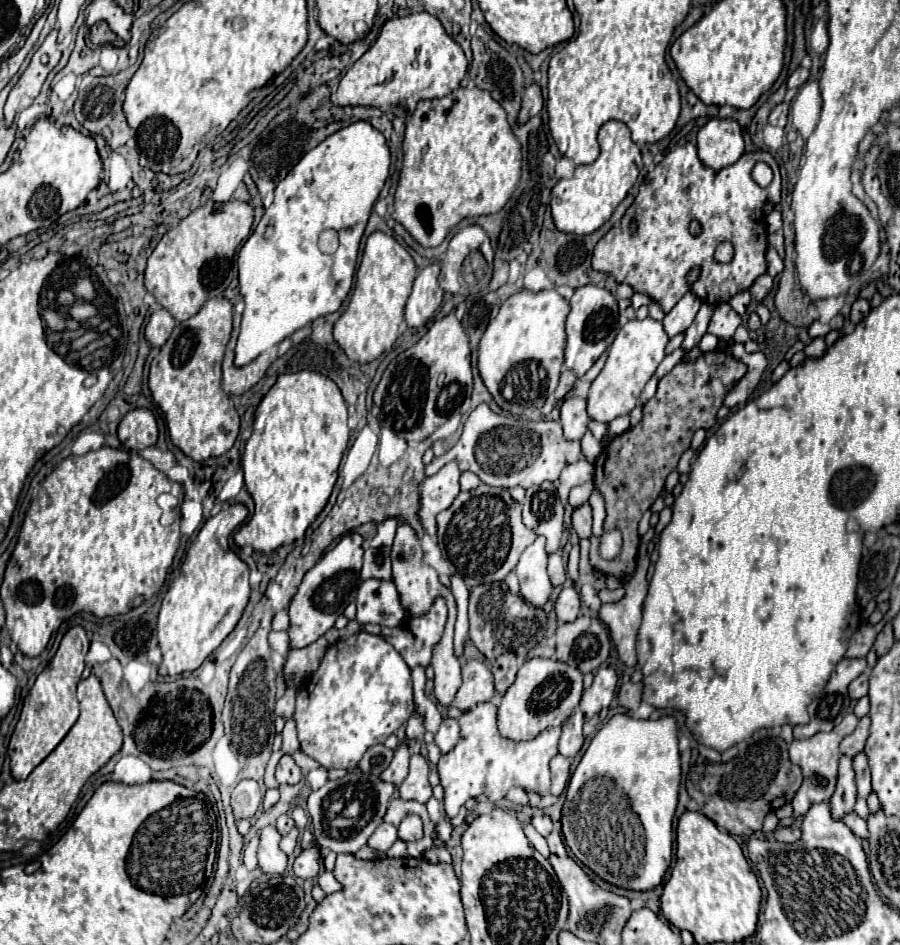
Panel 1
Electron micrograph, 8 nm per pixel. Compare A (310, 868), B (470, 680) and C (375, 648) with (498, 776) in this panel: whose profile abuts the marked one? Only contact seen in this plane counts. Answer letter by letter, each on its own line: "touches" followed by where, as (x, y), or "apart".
A: apart
B: touches (480, 703)
C: apart

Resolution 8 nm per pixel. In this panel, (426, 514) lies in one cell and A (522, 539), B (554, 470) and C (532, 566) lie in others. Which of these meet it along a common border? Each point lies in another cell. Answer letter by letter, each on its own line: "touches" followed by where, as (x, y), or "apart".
A: touches (443, 510)
B: touches (444, 465)
C: apart

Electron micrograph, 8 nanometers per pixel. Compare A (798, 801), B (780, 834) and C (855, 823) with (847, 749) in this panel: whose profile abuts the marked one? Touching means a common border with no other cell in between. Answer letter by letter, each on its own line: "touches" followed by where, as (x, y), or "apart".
A: touches (847, 735)
B: apart
C: apart

